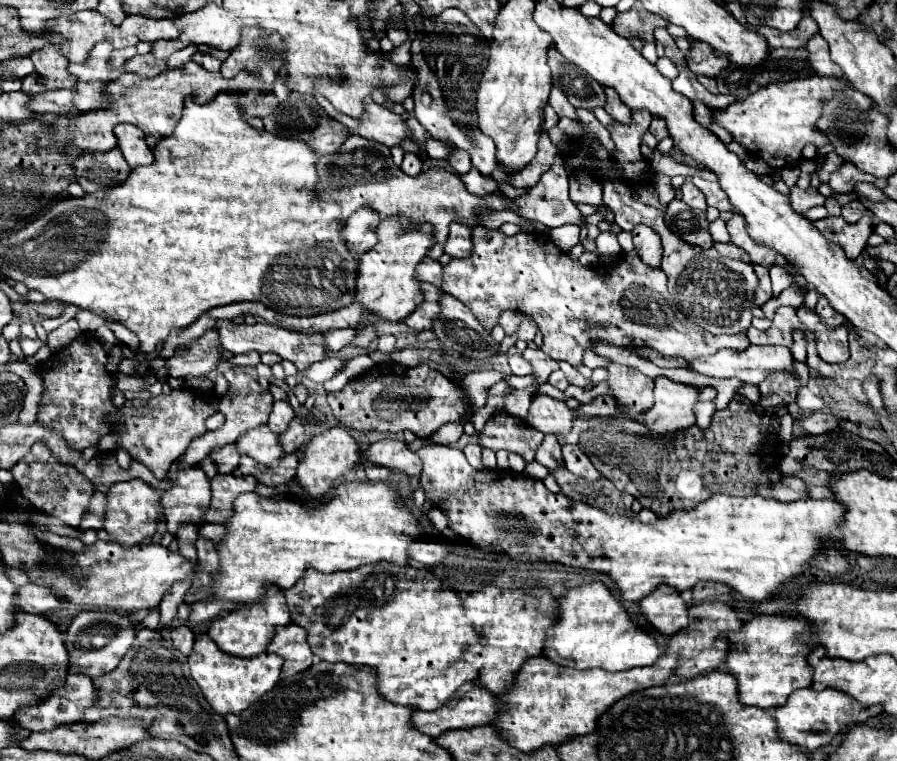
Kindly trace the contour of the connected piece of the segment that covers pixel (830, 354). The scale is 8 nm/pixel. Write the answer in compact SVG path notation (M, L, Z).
M798 309L798 319L804 323L804 327L814 333L816 339L816 349L818 355L826 363L844 363L850 357L848 349L848 327L838 327L838 329L828 329L814 311Z

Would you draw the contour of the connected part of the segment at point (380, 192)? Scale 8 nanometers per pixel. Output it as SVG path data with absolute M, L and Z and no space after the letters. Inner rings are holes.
M348 137L340 151L332 155L322 155L318 159L318 183L316 183L316 197L320 199L336 199L342 207L340 223L356 211L356 207L368 205L372 207L382 219L398 217L402 229L418 229L424 223L432 225L432 235L436 235L438 243L448 239L448 225L452 221L460 221L464 225L474 225L472 209L476 205L486 207L484 199L466 191L464 183L460 181L458 173L454 171L422 171L416 177L408 177L400 167L396 167L390 159L390 149L386 145L378 145L368 139Z

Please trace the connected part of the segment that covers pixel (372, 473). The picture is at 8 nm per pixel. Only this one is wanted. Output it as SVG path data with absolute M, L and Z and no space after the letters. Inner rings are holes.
M368 465L368 467L366 467L366 475L368 475L368 479L370 479L370 481L388 481L392 473L390 473L388 469L382 469L382 467L372 467L372 465Z

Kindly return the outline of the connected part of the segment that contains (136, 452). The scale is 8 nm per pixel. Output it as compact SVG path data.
M180 389L172 391L170 395L158 395L146 403L138 399L128 399L122 409L108 415L106 423L112 427L112 431L118 433L116 449L128 451L132 459L144 463L154 473L154 477L162 481L168 473L168 467L186 451L190 441L198 435L204 435L204 421L218 411L218 403L218 397L206 399L196 391Z

